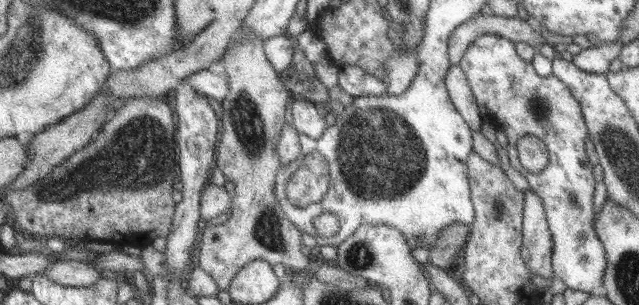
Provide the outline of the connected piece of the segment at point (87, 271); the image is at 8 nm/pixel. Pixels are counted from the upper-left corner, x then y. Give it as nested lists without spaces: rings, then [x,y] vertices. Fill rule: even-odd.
[[[56,259],[50,263],[44,271],[38,271],[34,275],[50,277],[52,281],[66,285],[66,287],[94,287],[100,281],[100,271],[90,265],[90,261],[60,261]]]

